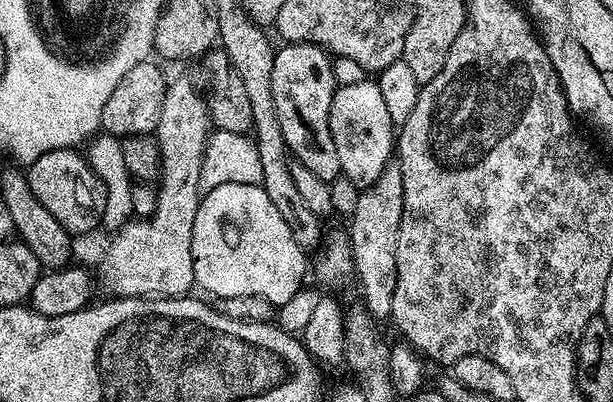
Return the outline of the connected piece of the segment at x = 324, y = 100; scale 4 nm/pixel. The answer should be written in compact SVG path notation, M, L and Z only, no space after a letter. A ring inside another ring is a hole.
M293 41L275 49L273 59L273 103L277 107L277 123L281 123L281 135L287 144L287 152L294 160L305 163L313 175L325 179L328 183L340 176L339 152L333 143L333 135L329 131L329 107L333 103L337 84L332 65L332 54L319 45L309 41Z

